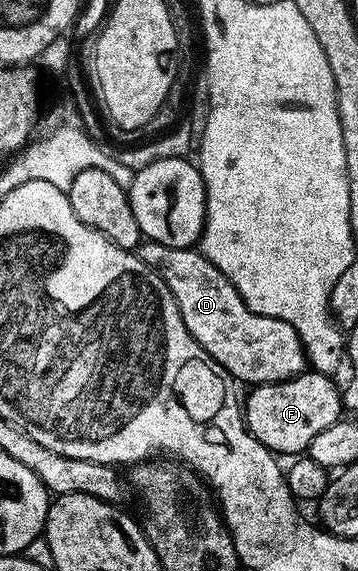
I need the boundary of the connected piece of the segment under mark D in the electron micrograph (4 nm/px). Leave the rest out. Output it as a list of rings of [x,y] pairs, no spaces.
[[[147,240],[140,243],[137,255],[145,262],[145,266],[149,266],[159,275],[165,286],[169,286],[169,294],[173,294],[173,302],[181,314],[181,322],[185,322],[185,330],[189,330],[191,337],[230,374],[232,380],[244,380],[247,386],[276,384],[308,371],[307,351],[303,349],[293,326],[289,326],[289,322],[281,322],[281,318],[269,318],[265,314],[249,310],[241,294],[237,294],[233,282],[229,282],[225,274],[221,274],[221,270],[217,270],[217,266],[213,266],[213,262],[209,262],[209,258],[205,258],[202,252],[194,247],[170,248]]]

